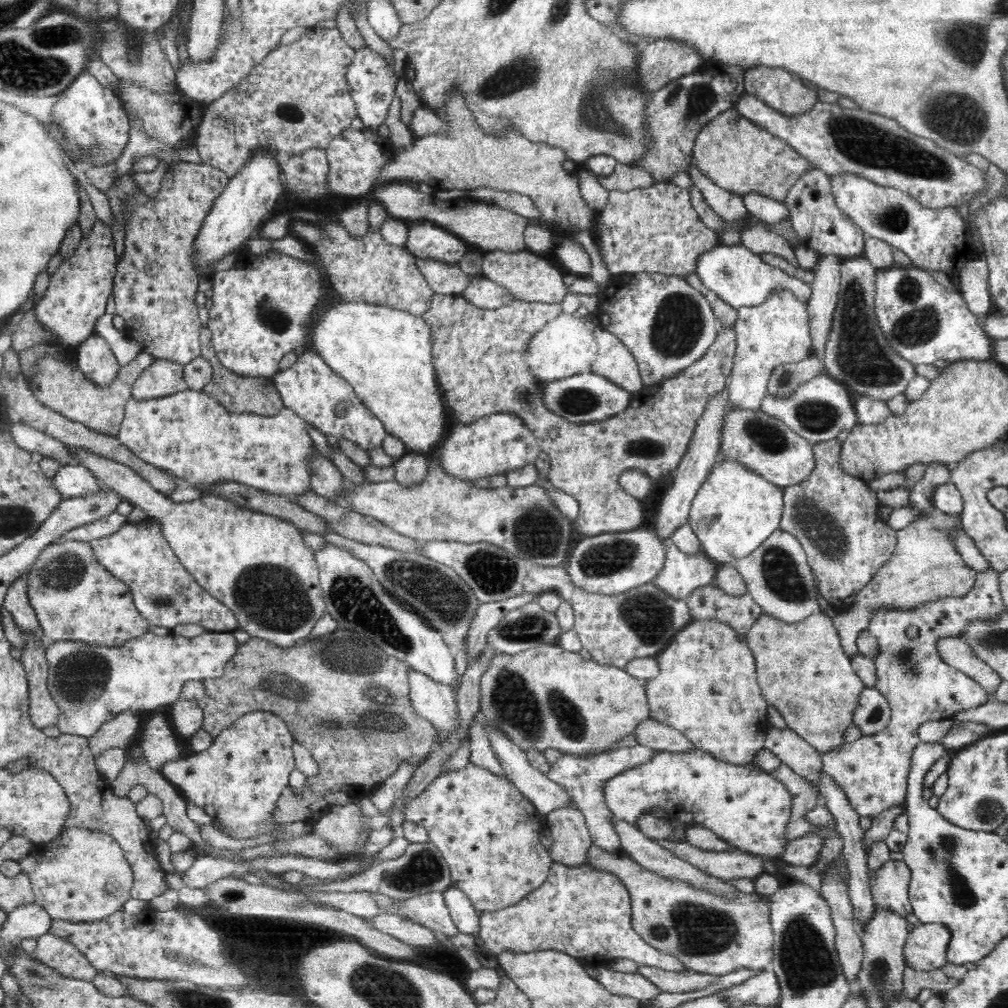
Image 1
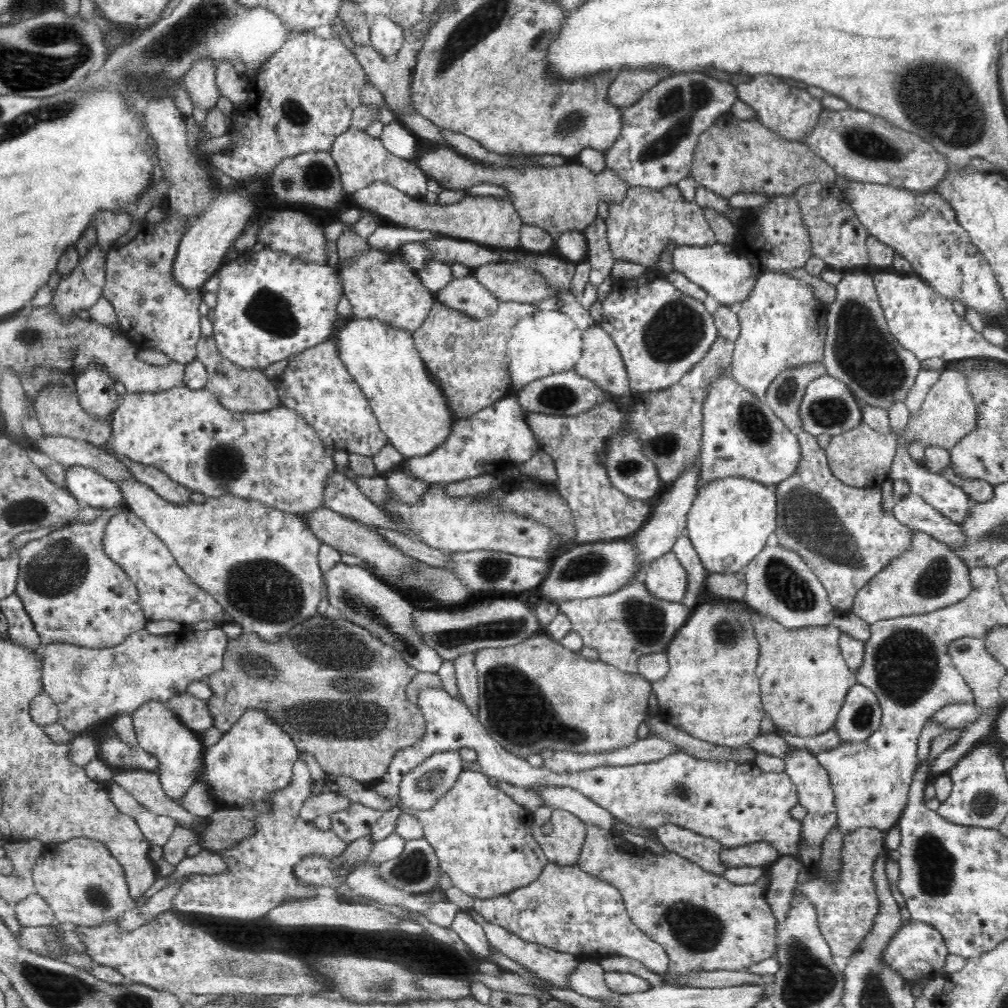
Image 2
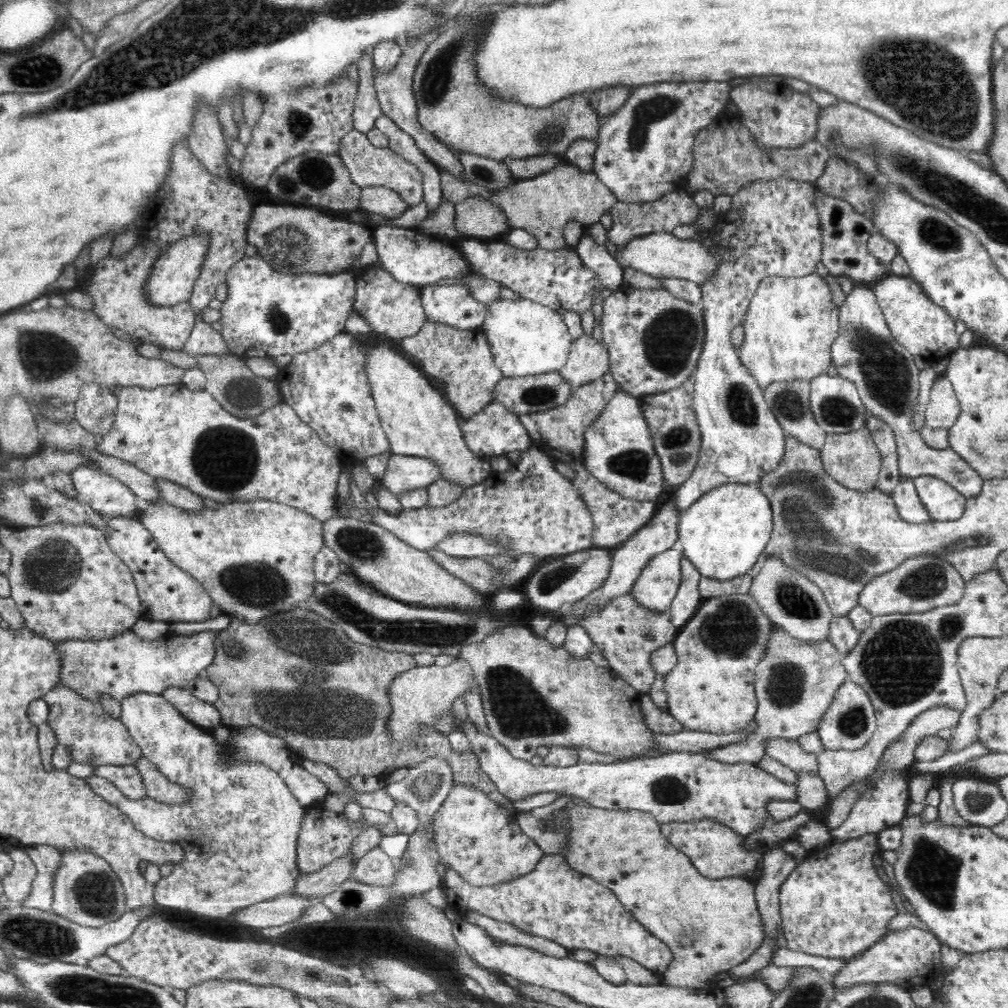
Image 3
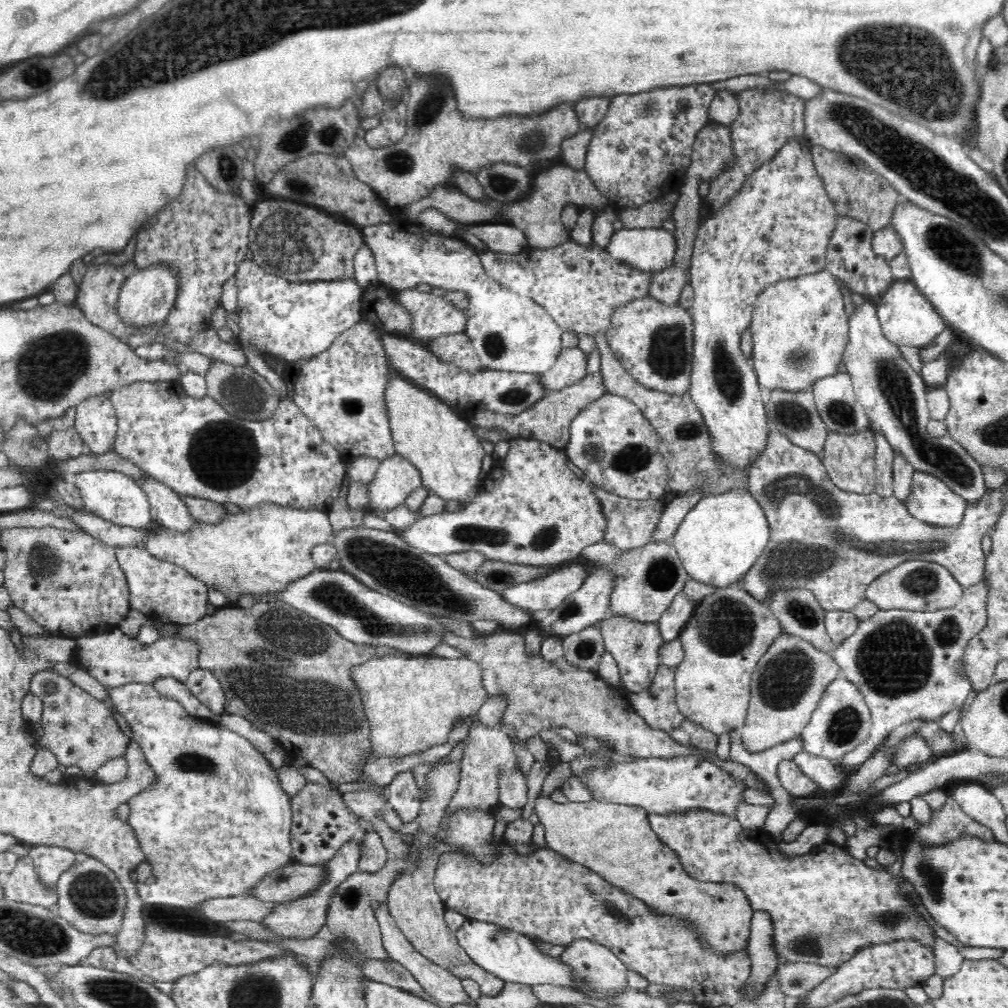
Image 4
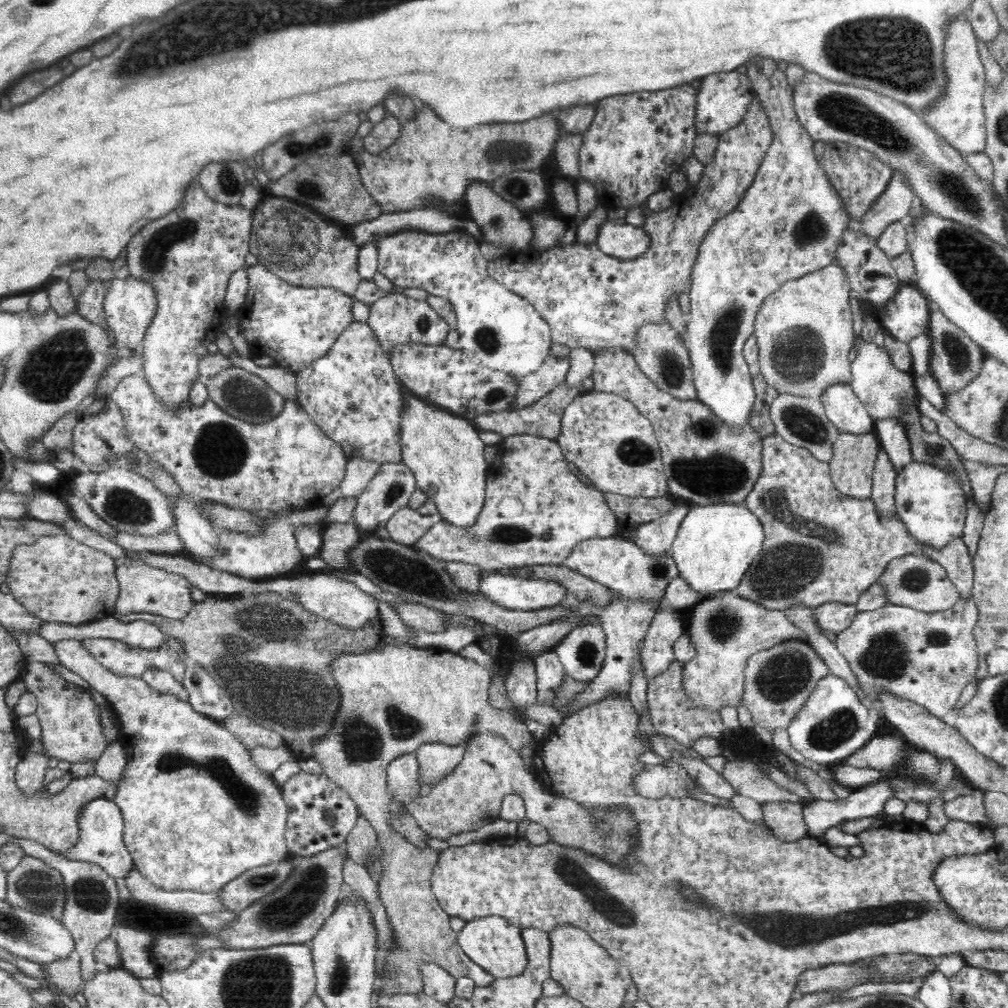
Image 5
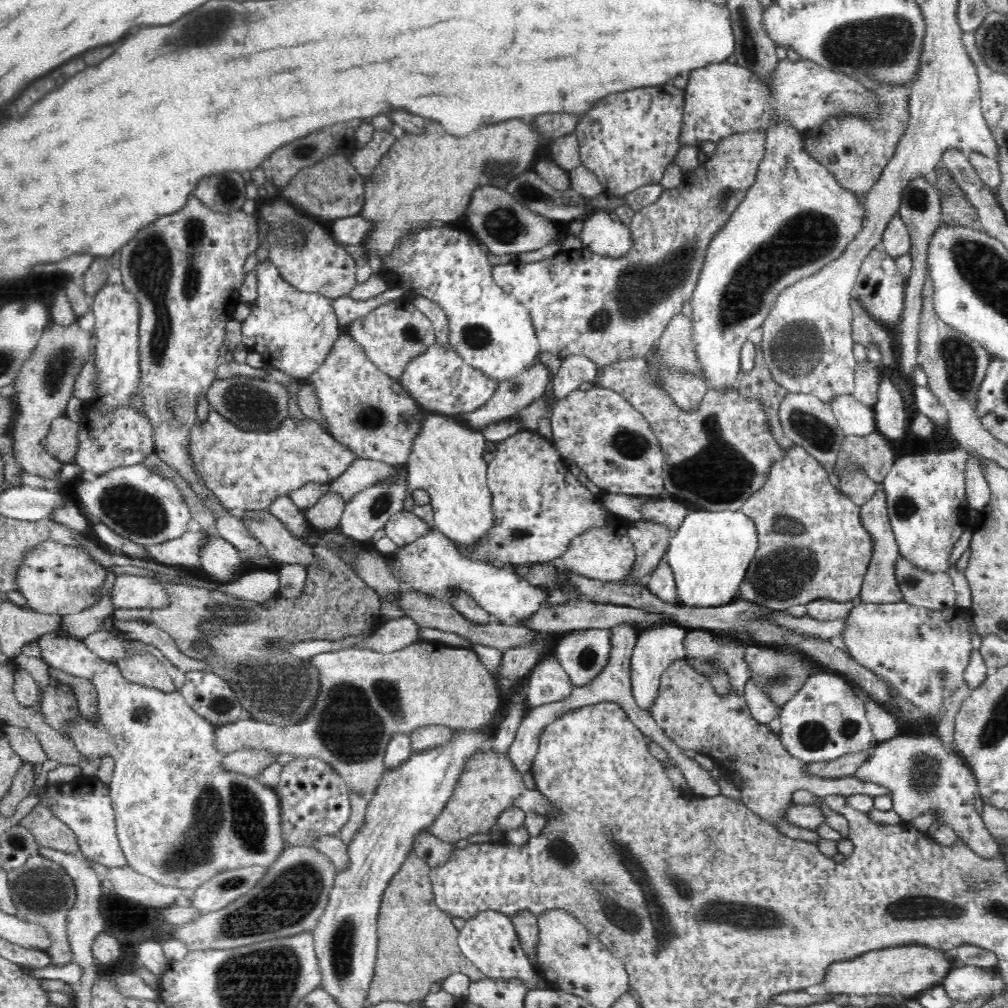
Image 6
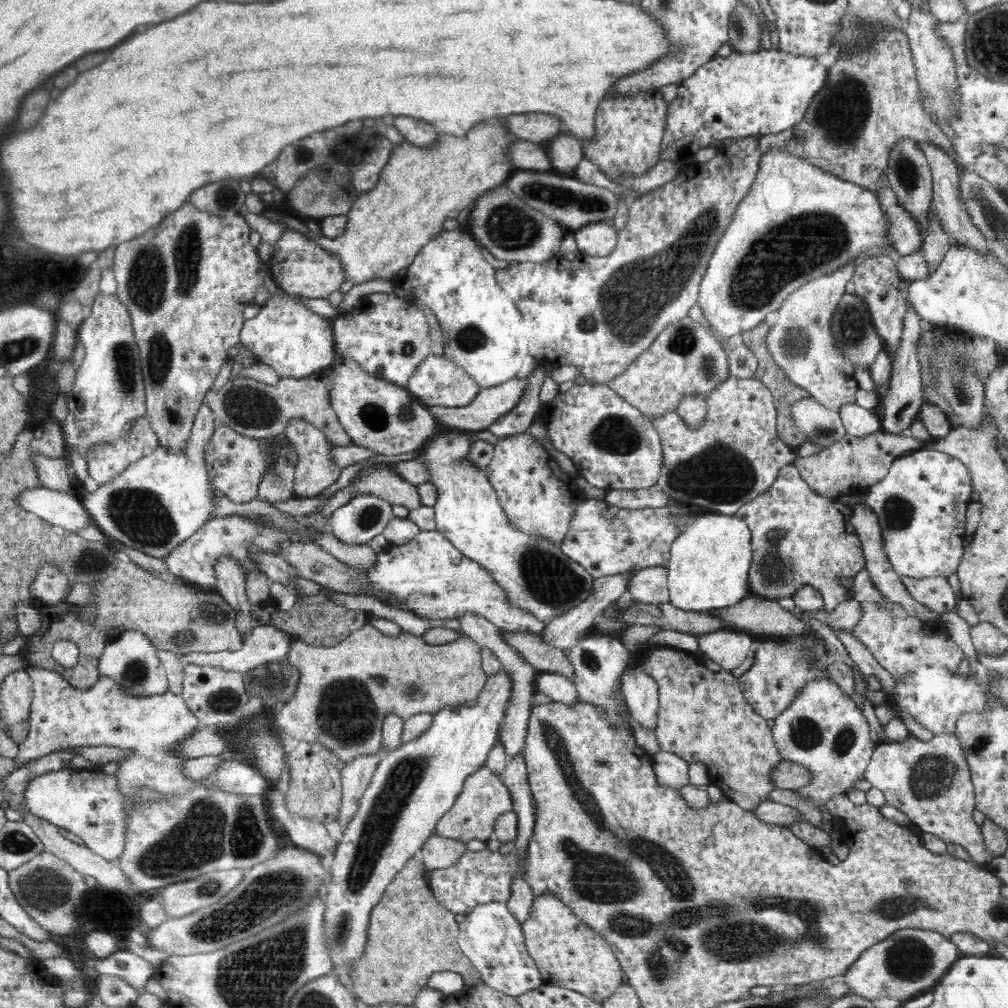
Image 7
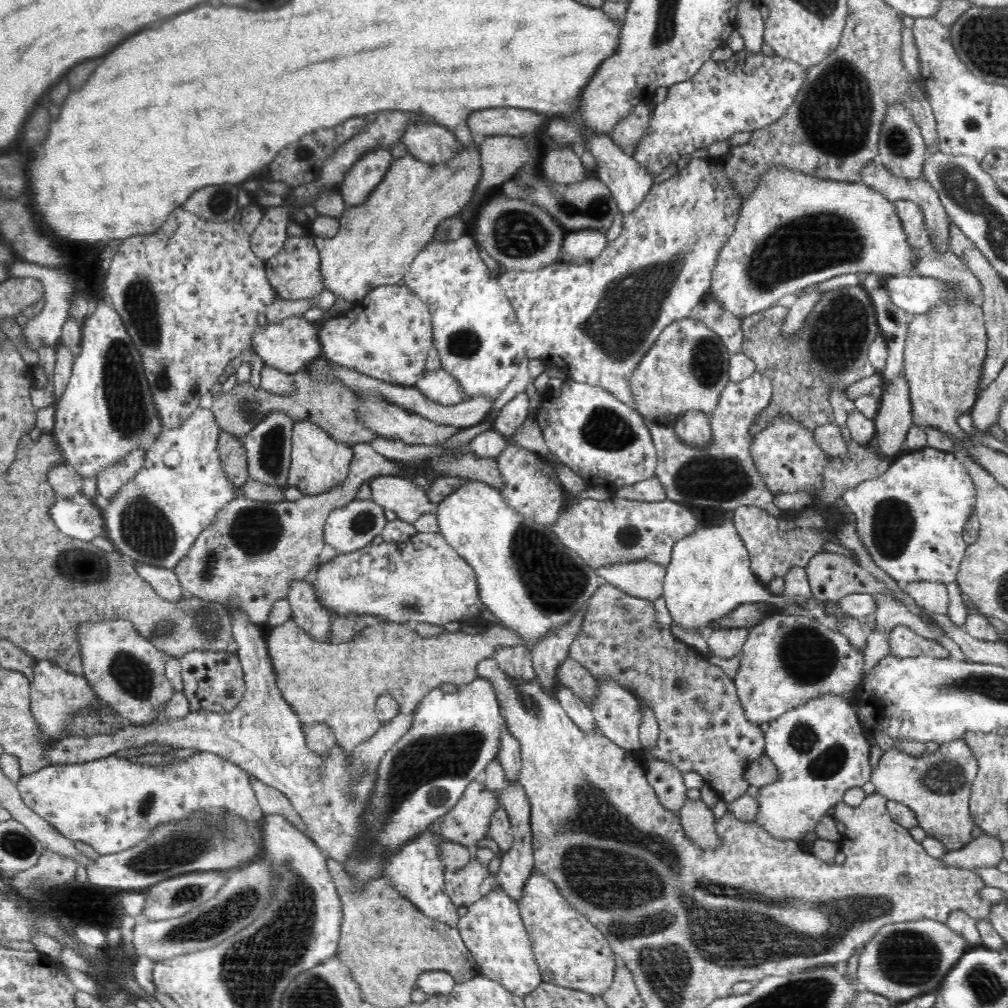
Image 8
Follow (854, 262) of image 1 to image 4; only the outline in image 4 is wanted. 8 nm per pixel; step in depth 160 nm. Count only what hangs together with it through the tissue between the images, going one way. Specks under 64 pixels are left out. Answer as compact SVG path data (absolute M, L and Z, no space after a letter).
M865 301L855 306L854 314L848 318L848 344L842 354L842 370L851 376L857 401L864 407L870 420L880 429L893 449L898 449L904 459L916 471L933 474L941 478L956 494L967 500L967 504L978 502L987 492L980 463L952 439L948 432L934 437L927 431L930 418L927 390L920 372L914 370L898 350L882 333L877 317L877 307Z

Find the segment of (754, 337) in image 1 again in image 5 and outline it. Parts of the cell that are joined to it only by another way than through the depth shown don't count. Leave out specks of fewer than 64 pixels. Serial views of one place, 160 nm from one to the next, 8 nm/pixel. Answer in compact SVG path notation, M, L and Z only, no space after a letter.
M830 263L820 270L805 274L800 278L785 282L776 292L766 298L756 316L754 336L759 348L759 371L768 385L779 393L820 398L830 384L851 384L850 358L848 354L854 346L853 316L850 298L853 293L844 268L838 263Z

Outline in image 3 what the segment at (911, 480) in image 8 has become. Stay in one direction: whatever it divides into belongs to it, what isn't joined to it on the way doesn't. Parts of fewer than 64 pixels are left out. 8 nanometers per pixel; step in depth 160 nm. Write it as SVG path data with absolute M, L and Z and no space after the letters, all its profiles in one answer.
M918 476L913 483L932 520L953 521L964 514L967 498L941 478Z

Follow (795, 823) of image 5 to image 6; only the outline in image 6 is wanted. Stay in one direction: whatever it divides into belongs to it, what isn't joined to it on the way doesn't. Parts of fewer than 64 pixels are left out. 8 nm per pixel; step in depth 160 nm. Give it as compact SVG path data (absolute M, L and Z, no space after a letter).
M686 659L674 662L662 674L650 714L674 744L713 758L723 774L731 779L737 776L741 780L742 803L758 817L774 823L780 833L790 838L809 843L817 843L820 839L816 831L783 820L783 814L793 804L796 790L806 789L821 798L826 795L875 797L889 794L887 788L872 781L862 781L854 775L875 744L866 752L850 753L833 761L802 762L784 748L778 734L767 724L754 720L742 693L730 689L727 695L720 695L708 677L698 674Z

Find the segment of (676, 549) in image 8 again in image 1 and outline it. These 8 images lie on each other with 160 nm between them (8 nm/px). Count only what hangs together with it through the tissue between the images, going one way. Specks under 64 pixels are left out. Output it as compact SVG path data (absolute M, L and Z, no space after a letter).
M722 459L716 462L712 472L696 493L687 523L700 540L701 550L708 558L721 565L733 565L739 559L753 554L774 531L779 530L783 508L783 487L768 482L760 474L756 474L739 462Z

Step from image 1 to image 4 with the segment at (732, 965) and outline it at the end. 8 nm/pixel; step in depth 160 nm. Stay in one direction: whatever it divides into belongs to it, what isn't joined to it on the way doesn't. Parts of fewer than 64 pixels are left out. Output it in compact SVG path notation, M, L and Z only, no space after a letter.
M540 794L535 812L545 828L546 848L586 865L614 888L646 903L650 911L684 919L701 936L702 945L720 955L747 948L753 910L746 893L727 882L700 882L686 874L677 854L652 830L645 809L600 800L556 804Z

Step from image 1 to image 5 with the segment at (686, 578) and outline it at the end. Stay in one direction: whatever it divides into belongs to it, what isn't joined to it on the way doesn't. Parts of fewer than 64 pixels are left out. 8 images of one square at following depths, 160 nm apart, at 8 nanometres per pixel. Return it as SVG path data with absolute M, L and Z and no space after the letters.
M616 536L580 542L578 546L574 546L572 554L566 558L562 566L607 586L617 594L617 599L620 601L615 605L597 609L597 620L605 632L606 660L598 676L589 681L589 685L569 702L571 709L559 710L565 718L582 706L596 704L614 694L629 698L636 656L639 656L654 615L663 604L668 583L680 573L671 553L659 556L648 555L634 542Z

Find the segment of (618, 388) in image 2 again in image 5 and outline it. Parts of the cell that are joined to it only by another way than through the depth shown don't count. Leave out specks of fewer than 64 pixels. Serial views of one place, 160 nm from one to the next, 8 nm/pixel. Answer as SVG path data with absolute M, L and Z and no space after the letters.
M550 354L538 370L518 380L511 408L519 409L534 404L562 384L568 371L569 357L558 359Z

